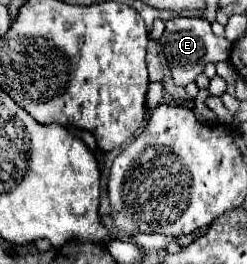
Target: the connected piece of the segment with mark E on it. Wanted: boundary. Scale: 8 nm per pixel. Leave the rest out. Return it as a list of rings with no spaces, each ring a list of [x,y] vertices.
[[[173,17],[165,23],[165,31],[159,39],[163,53],[167,57],[167,63],[171,67],[171,75],[175,85],[187,85],[195,81],[199,73],[203,73],[203,67],[207,63],[217,63],[217,61],[227,61],[229,59],[229,49],[231,43],[227,39],[215,37],[211,31],[211,23],[207,19],[199,17]]]

